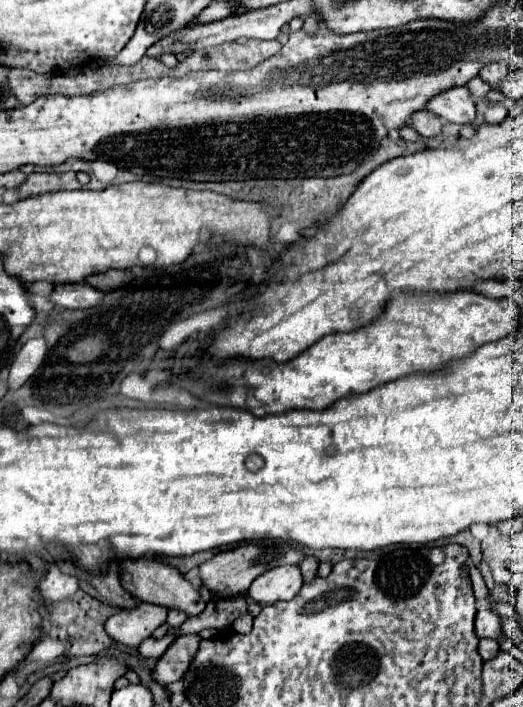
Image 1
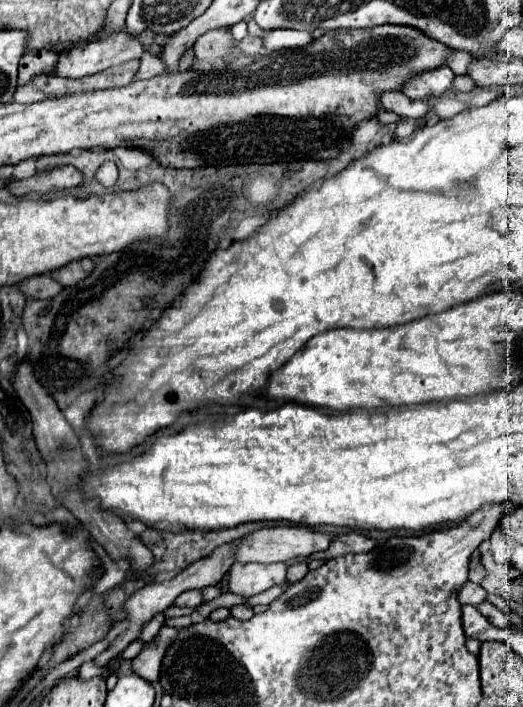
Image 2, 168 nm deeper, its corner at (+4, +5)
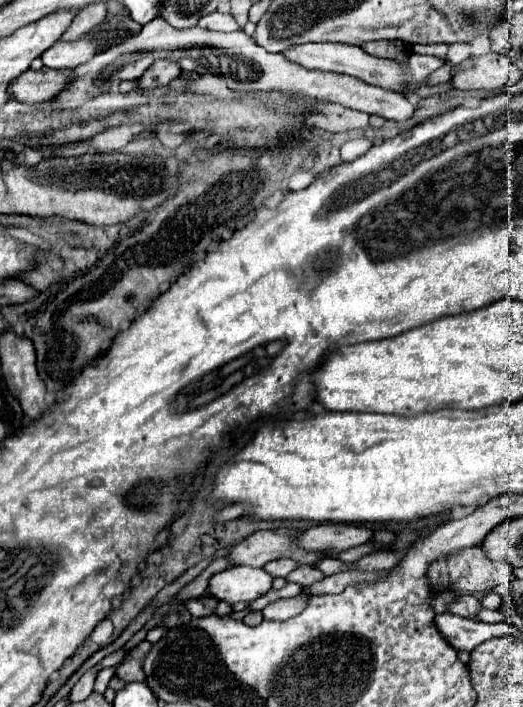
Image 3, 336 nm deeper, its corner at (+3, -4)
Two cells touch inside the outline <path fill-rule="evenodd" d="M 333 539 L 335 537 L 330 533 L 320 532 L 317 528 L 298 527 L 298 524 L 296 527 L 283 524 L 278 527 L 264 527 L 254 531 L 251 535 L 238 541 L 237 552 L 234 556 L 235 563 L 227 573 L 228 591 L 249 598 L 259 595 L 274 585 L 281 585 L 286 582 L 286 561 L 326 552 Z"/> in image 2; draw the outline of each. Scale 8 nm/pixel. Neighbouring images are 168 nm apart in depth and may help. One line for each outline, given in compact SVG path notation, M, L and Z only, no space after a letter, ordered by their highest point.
M278 525L278 527L264 527L254 531L251 535L241 538L238 541L235 562L237 563L277 563L286 562L301 556L309 557L314 553L326 552L332 544L333 537L330 533L308 527L292 527L292 525Z
M285 562L277 563L237 563L230 567L228 591L249 598L286 582Z

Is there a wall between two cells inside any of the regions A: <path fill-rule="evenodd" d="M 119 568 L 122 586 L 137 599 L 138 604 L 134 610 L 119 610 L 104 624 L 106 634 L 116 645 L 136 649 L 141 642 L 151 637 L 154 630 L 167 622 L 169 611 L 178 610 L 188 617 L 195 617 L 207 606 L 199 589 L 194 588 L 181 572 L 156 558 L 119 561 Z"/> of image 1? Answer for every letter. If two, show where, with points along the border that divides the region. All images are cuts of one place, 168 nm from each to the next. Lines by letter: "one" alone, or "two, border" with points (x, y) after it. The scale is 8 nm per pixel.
A: two, border (138, 602), (146, 601), (162, 605), (169, 610)

